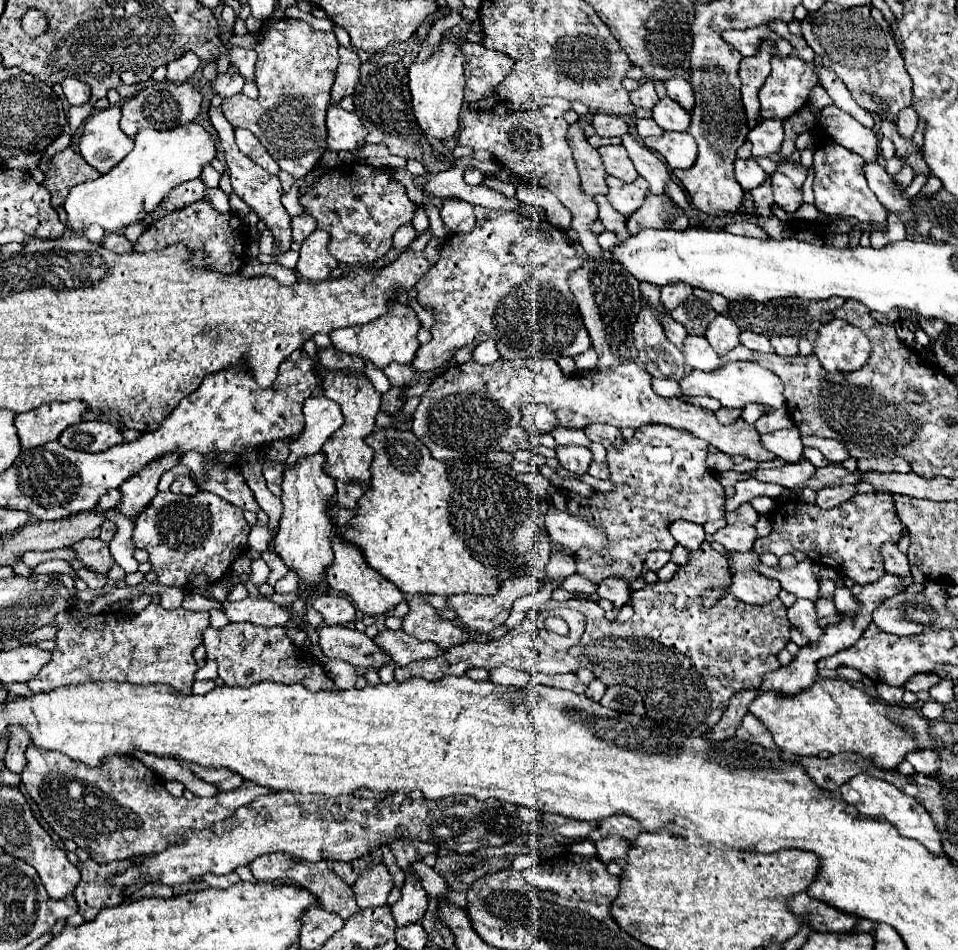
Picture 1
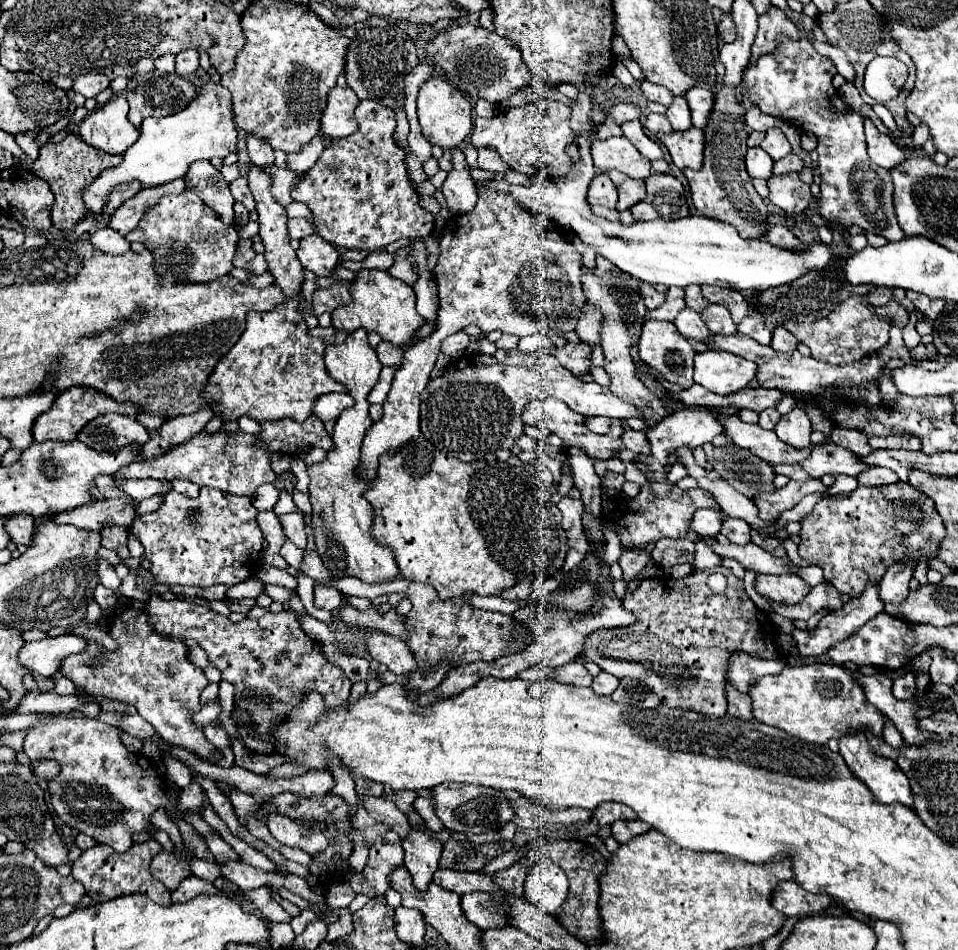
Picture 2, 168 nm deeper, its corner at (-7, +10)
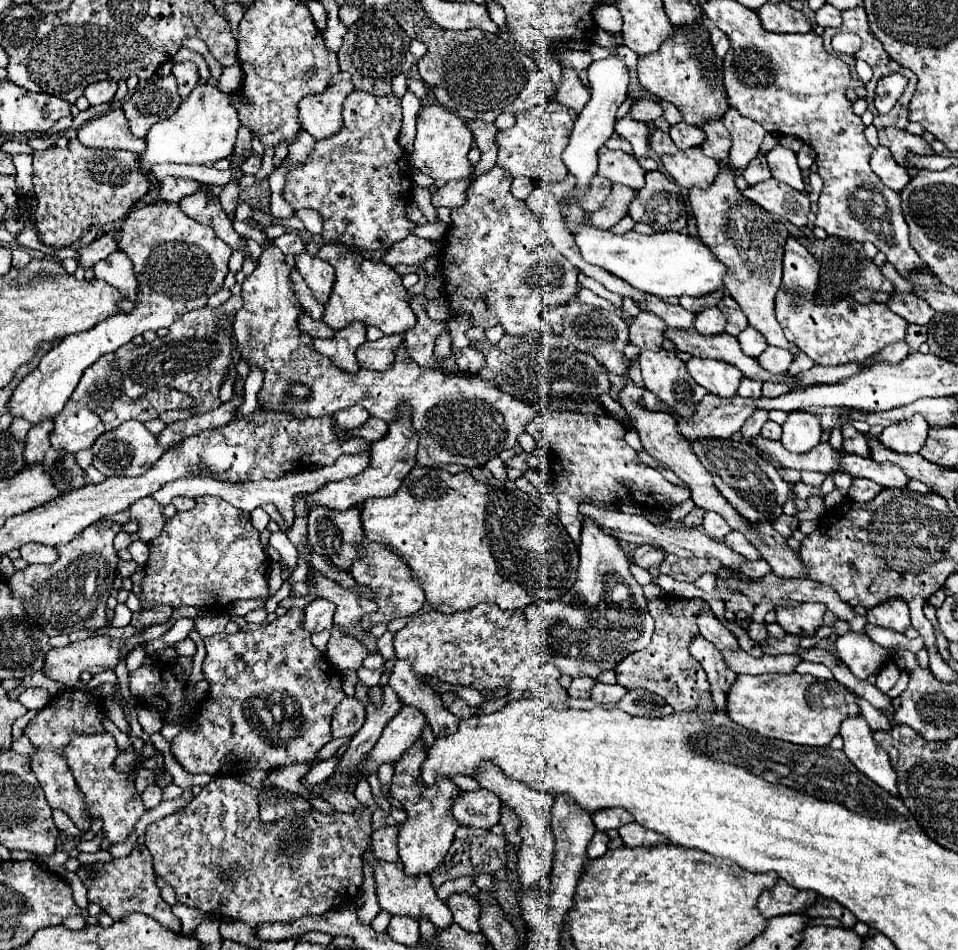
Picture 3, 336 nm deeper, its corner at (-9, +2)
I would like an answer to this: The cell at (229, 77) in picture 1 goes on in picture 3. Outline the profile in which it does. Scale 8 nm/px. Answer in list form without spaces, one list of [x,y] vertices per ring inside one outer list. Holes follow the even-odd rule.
[[[197,85],[193,93],[179,105],[173,117],[155,123],[145,137],[145,151],[139,155],[141,173],[159,187],[159,179],[151,167],[157,163],[195,163],[213,165],[219,159],[227,159],[235,147],[239,129],[237,111],[231,105],[229,93],[221,93],[215,85]]]

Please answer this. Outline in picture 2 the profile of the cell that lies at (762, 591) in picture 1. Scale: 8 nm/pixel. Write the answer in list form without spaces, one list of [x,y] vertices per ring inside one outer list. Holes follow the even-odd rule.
[[[759,575],[755,587],[761,595],[767,595],[781,605],[797,605],[811,591],[799,575]]]

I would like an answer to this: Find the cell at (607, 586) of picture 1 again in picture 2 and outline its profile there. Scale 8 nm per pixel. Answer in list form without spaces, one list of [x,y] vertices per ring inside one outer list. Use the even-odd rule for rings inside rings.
[[[625,549],[619,559],[619,565],[625,573],[625,579],[631,579],[649,563],[651,563],[651,557],[649,557],[647,549]]]

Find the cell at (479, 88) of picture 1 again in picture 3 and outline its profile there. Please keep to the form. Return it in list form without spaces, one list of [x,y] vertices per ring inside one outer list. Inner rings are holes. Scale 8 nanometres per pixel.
[[[423,27],[417,33],[419,41],[427,43],[427,53],[417,61],[417,69],[427,87],[435,93],[437,101],[447,109],[455,111],[463,119],[481,119],[493,123],[501,113],[517,113],[531,109],[535,105],[547,103],[555,95],[551,77],[531,61],[529,55],[515,49],[515,45],[495,33],[483,33],[479,29],[467,31],[447,31],[441,27]]]

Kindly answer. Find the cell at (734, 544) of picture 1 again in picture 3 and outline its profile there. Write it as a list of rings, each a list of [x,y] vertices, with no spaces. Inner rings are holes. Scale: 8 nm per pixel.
[[[731,531],[727,537],[725,537],[725,545],[729,545],[735,553],[741,553],[743,557],[747,557],[749,561],[757,561],[761,559],[761,553],[747,541],[747,537],[739,531]]]

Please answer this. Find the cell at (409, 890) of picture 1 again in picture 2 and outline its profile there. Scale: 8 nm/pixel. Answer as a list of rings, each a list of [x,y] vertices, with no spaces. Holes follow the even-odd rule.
[[[411,827],[409,835],[401,843],[405,849],[405,867],[413,877],[413,885],[419,891],[425,891],[439,867],[443,845],[439,839],[419,831],[417,827]]]

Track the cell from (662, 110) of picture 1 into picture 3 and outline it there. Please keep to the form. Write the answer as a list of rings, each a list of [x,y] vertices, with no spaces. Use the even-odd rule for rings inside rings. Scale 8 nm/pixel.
[[[685,121],[673,125],[671,131],[669,131],[669,135],[671,135],[671,139],[675,141],[675,145],[677,145],[679,149],[697,147],[697,145],[701,145],[701,141],[703,141],[701,129],[695,127],[695,125],[689,125],[689,123],[685,123]]]

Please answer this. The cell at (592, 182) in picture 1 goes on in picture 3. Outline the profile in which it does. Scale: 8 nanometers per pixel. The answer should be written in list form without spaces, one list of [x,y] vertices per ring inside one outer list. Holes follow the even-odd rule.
[[[563,71],[563,83],[557,91],[557,101],[577,113],[587,105],[589,93],[573,71]]]

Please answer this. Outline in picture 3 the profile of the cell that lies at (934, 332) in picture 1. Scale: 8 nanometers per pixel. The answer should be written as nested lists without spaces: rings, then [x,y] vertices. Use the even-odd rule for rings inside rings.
[[[903,293],[903,295],[893,295],[889,299],[889,309],[897,315],[903,315],[905,321],[909,323],[917,323],[917,325],[927,325],[935,311],[927,305],[925,299],[921,299],[915,293]]]

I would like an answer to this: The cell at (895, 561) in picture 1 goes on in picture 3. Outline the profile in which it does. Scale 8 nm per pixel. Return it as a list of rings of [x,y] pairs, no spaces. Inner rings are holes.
[[[893,597],[885,603],[875,605],[873,609],[867,611],[865,619],[867,619],[867,623],[889,627],[899,633],[903,633],[911,625],[909,623],[909,605],[899,597]]]

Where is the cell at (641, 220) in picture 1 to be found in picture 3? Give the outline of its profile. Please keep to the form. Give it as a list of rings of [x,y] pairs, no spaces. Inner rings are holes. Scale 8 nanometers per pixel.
[[[649,171],[645,175],[645,187],[639,189],[637,199],[629,207],[629,215],[635,221],[651,225],[655,231],[683,231],[685,229],[685,219],[687,219],[687,209],[685,201],[681,195],[681,187],[671,181],[663,171]]]

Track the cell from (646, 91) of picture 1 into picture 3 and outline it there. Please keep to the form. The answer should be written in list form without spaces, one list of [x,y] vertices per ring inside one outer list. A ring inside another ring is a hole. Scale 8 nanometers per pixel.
[[[661,101],[661,107],[663,107],[663,117],[669,125],[675,125],[681,121],[681,113],[679,109],[673,105],[673,103],[667,103],[667,101]]]

